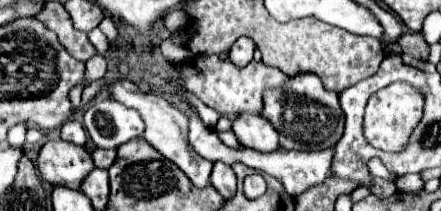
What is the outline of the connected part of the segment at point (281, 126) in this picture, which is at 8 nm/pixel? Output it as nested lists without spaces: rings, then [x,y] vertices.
[[[298,74],[286,86],[266,90],[262,114],[278,130],[280,146],[286,150],[314,152],[332,148],[344,130],[344,118],[338,106],[338,94],[324,90],[316,74]]]

